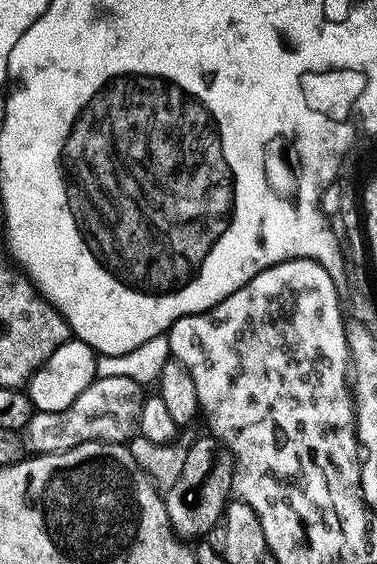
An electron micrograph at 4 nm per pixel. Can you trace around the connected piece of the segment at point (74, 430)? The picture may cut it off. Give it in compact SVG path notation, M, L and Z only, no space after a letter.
M97 377L67 409L34 413L23 432L24 446L34 455L54 455L84 443L128 444L137 431L142 398L142 384L129 377Z

